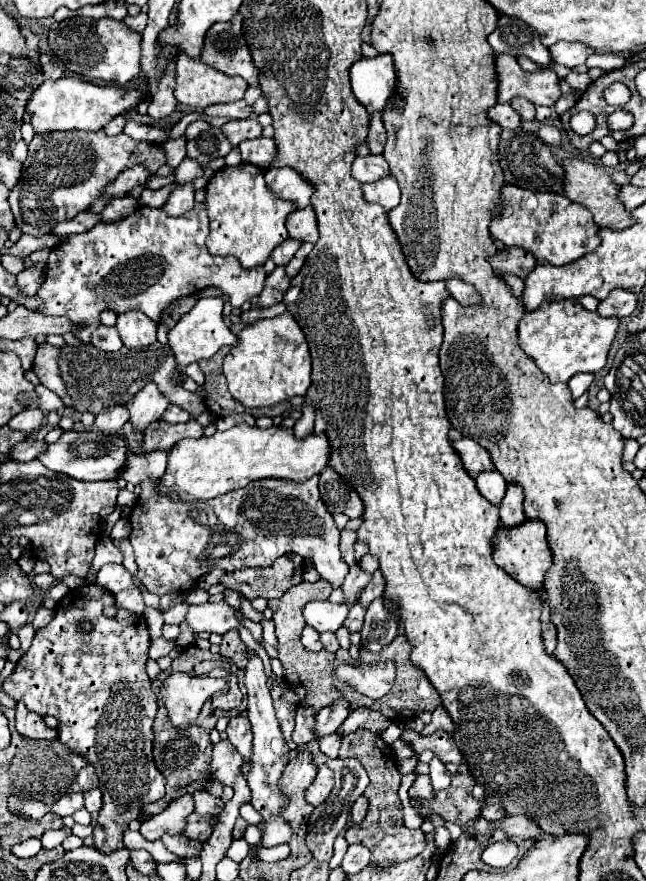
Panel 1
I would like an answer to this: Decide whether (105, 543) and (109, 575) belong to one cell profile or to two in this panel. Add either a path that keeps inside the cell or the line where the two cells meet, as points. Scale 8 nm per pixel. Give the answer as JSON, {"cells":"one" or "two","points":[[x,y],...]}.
{"cells":"two","points":[[96,583],[98,572],[103,568],[103,565],[111,563],[115,565],[123,565]]}

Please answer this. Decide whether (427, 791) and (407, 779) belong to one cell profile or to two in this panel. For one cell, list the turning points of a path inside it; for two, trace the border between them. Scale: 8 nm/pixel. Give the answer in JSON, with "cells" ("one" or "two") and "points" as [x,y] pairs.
{"cells":"two","points":[[408,794],[408,791],[410,790],[411,786],[414,784],[414,782],[419,776]]}

